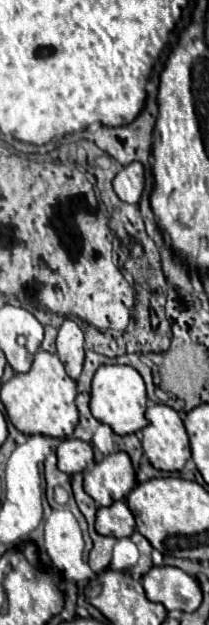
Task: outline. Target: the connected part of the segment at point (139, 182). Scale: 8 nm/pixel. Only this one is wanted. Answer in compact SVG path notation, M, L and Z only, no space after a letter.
M137 161L125 165L113 179L113 191L125 203L139 203L143 189L145 189L145 173L143 165L139 165Z

